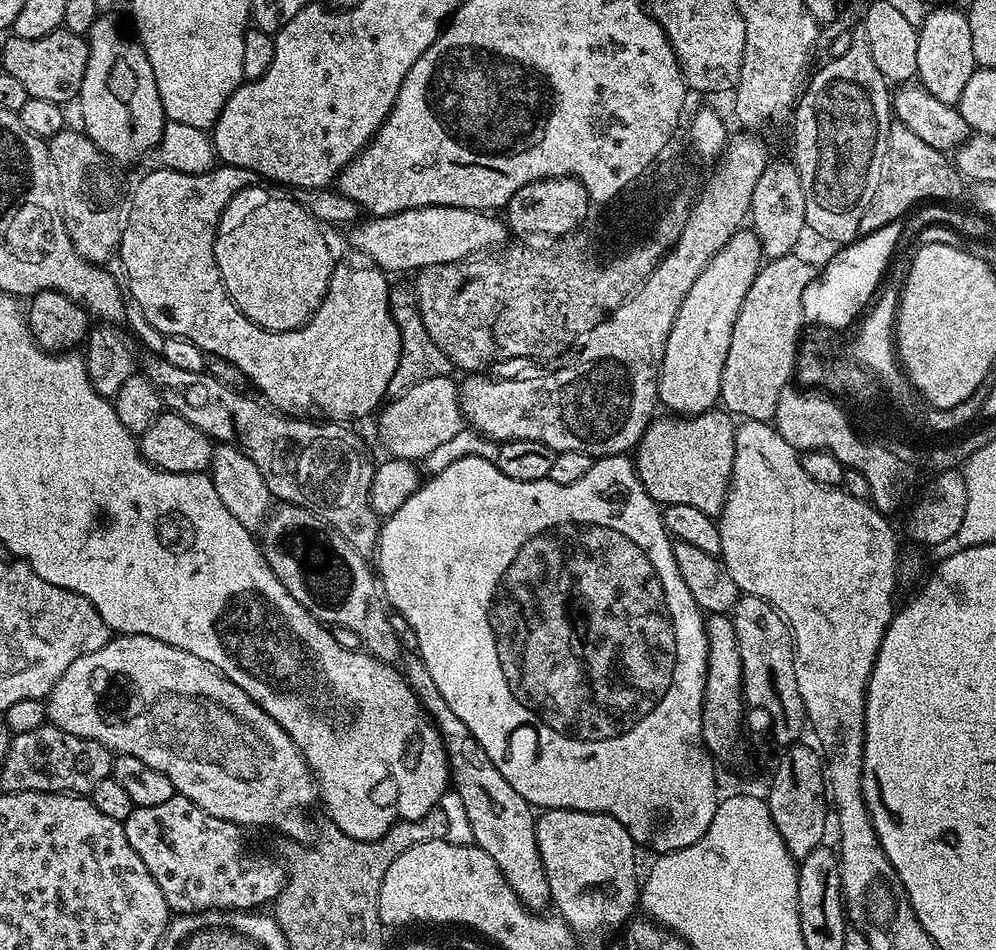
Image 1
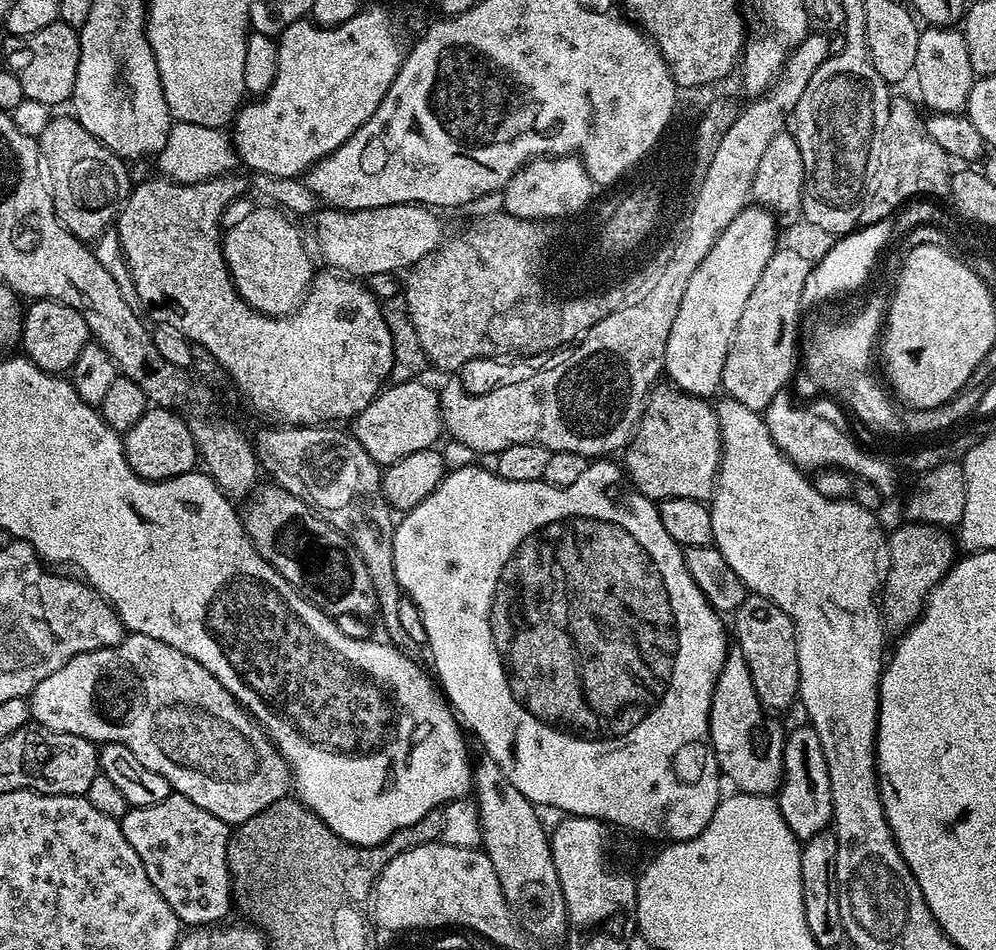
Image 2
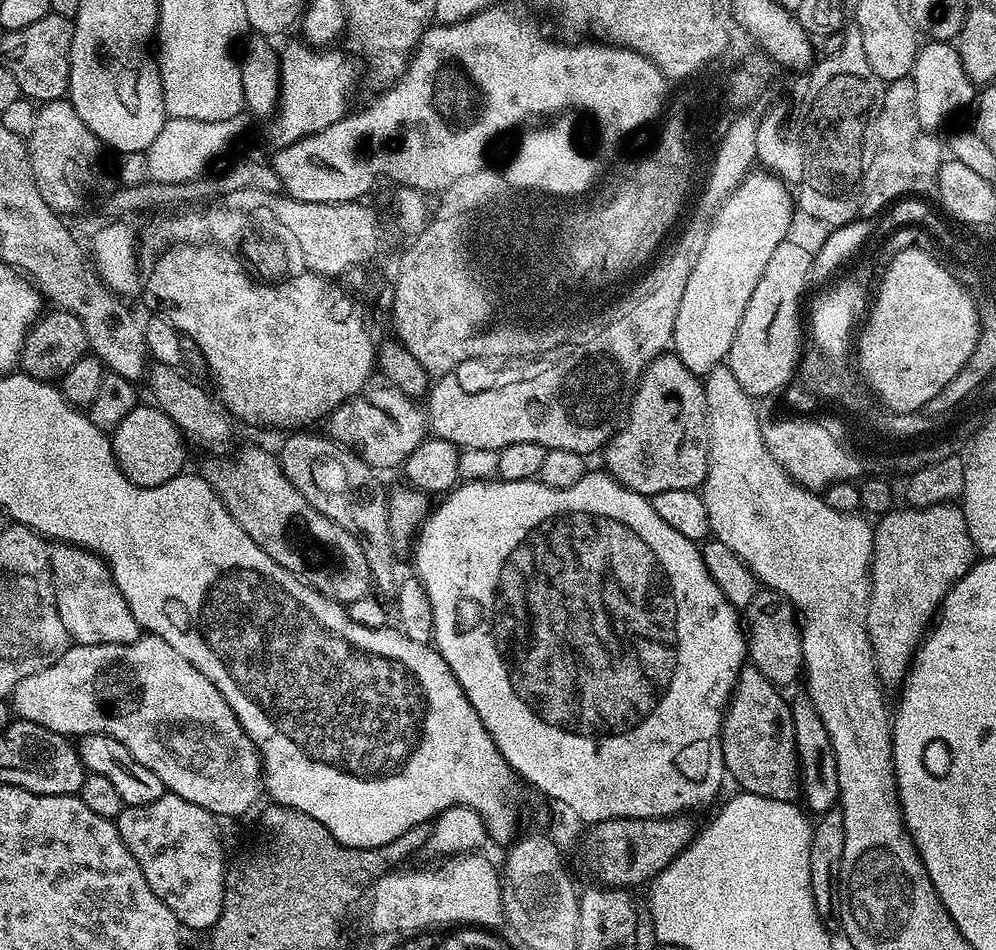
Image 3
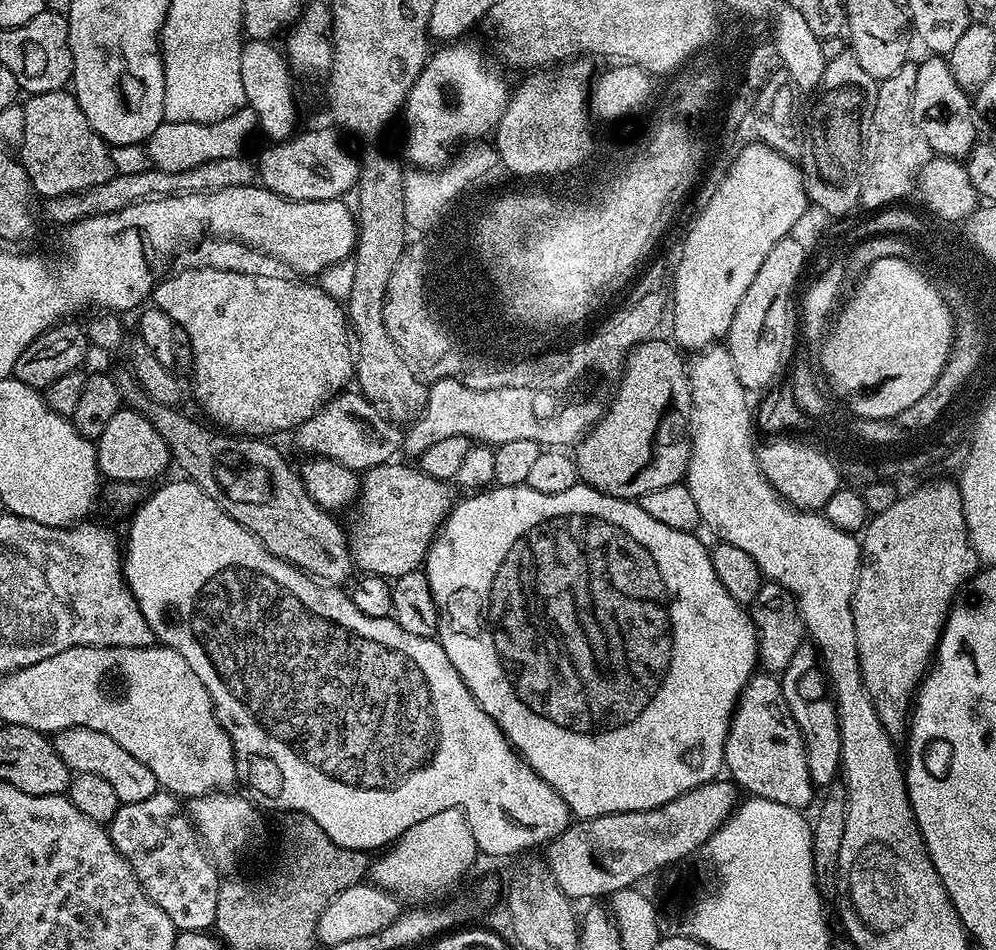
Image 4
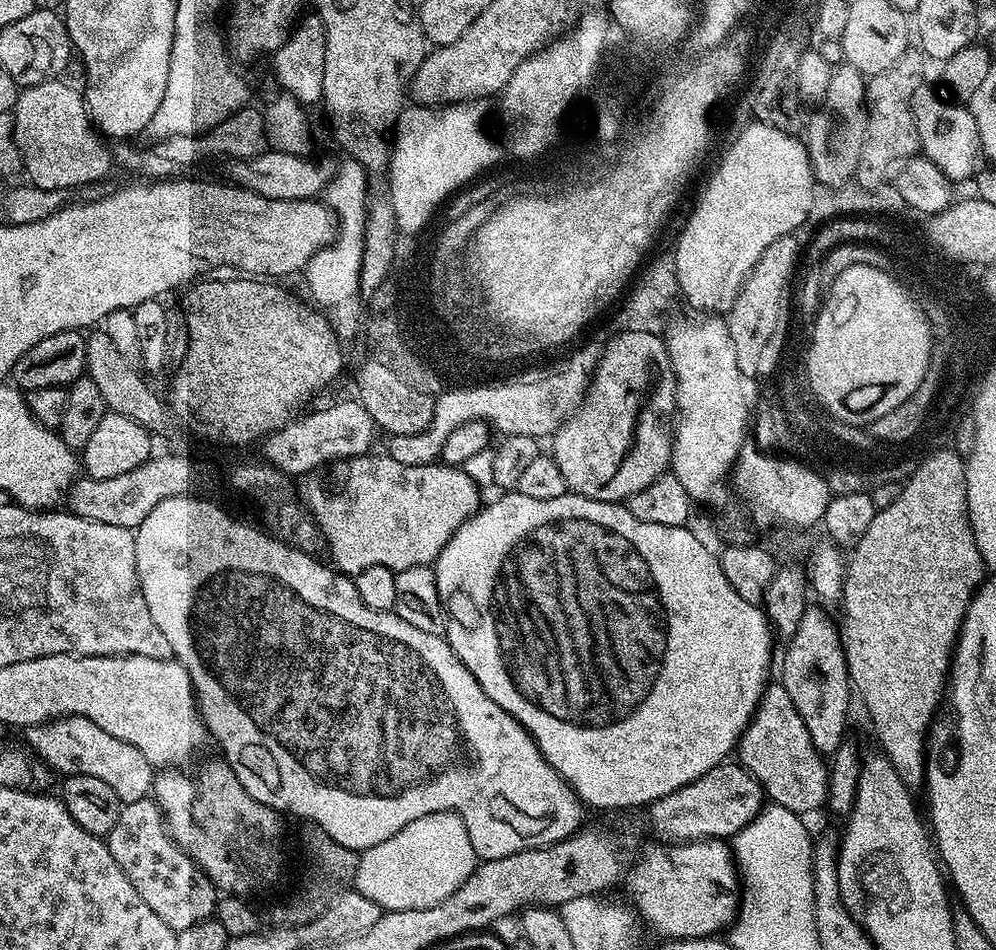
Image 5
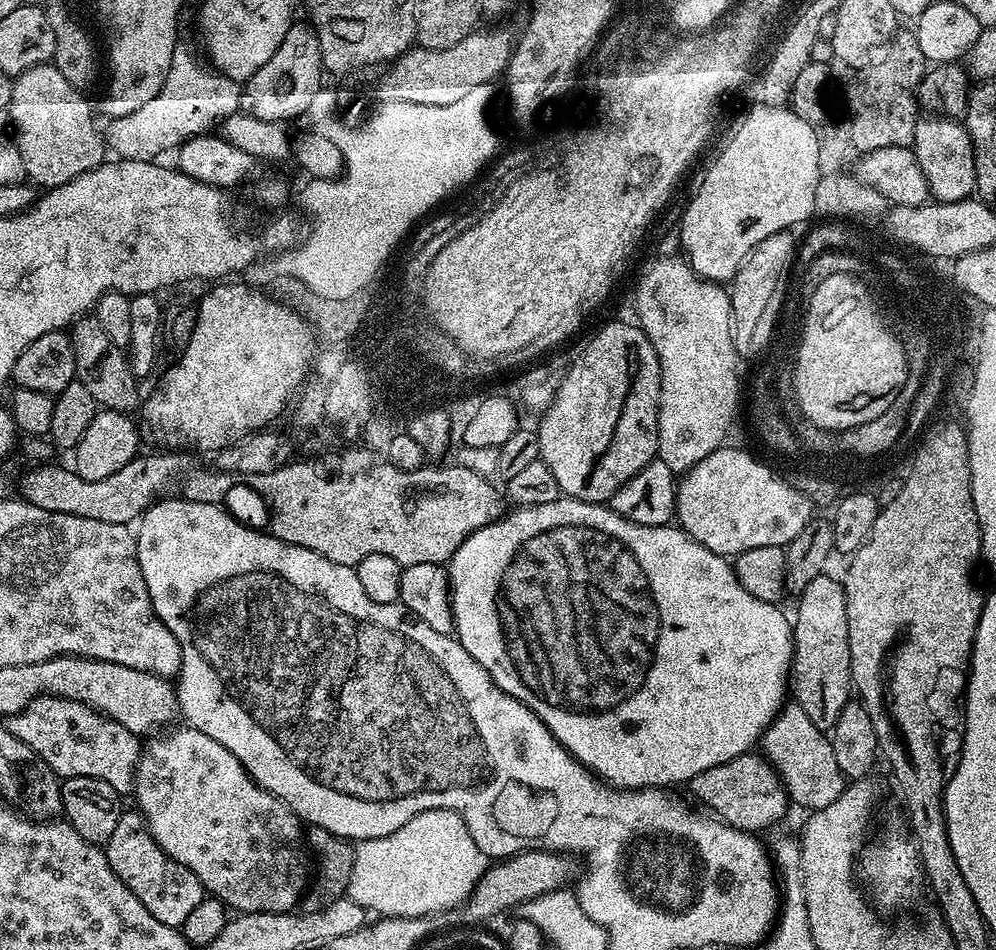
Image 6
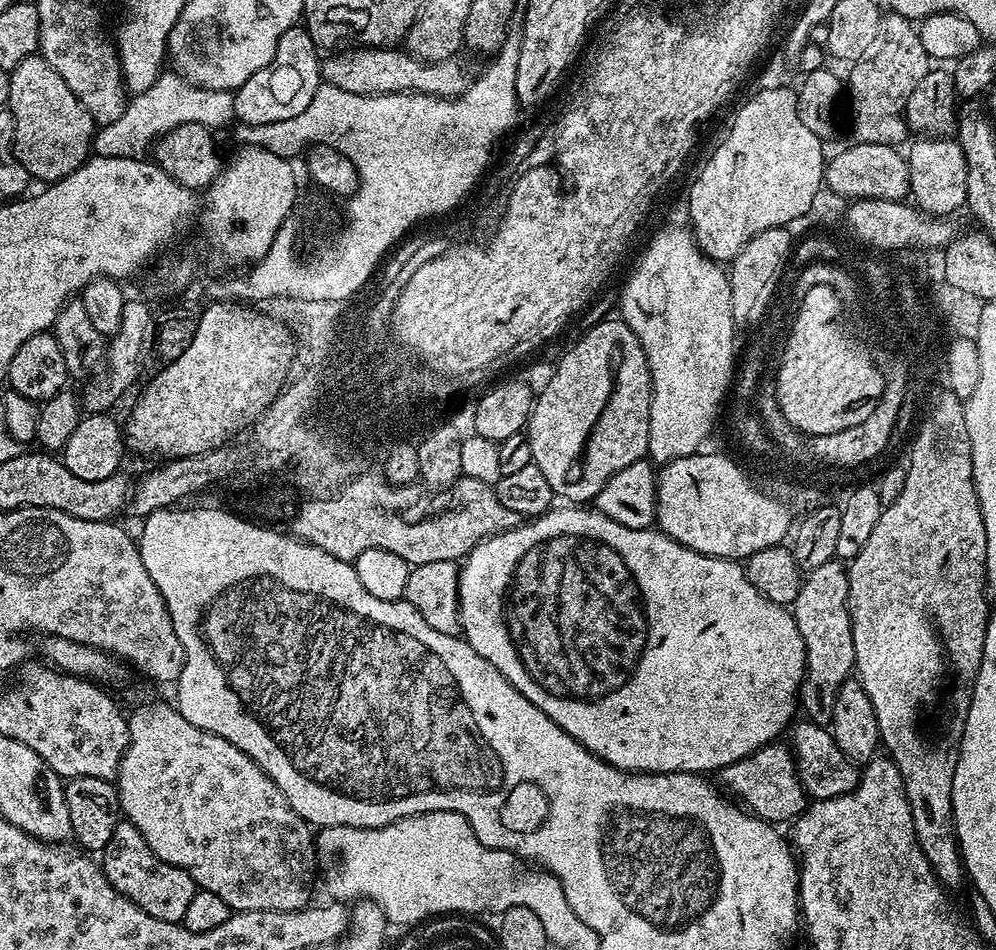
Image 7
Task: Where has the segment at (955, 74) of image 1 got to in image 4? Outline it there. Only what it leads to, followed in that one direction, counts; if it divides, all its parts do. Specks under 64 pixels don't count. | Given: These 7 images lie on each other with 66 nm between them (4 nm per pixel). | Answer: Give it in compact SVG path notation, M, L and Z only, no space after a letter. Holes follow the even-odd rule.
M932 54L929 60L916 64L916 81L912 99L912 117L914 126L926 138L926 142L937 156L951 158L967 157L972 145L977 143L976 120L972 117L974 104L969 93L954 78L947 59L940 54Z

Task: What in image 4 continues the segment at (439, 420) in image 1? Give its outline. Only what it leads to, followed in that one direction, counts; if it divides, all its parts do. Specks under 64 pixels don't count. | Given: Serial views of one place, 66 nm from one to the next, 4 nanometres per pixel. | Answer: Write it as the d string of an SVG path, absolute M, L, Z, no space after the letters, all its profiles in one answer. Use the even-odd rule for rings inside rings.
M352 390L339 393L306 423L299 425L292 438L298 449L308 456L324 456L338 460L355 472L365 472L374 466L393 461L403 449L403 429L388 417L379 405L366 399L361 393Z

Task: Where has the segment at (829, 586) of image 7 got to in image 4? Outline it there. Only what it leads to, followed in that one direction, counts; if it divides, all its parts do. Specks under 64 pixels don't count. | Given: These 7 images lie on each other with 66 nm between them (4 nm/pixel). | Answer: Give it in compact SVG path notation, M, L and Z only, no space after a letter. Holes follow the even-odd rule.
M808 642L801 644L794 658L790 658L790 662L784 667L779 681L782 694L786 698L786 706L790 706L790 714L794 722L798 722L798 730L804 739L806 766L810 766L813 785L827 786L837 779L840 772L842 738L836 702L830 695L828 677L817 649Z

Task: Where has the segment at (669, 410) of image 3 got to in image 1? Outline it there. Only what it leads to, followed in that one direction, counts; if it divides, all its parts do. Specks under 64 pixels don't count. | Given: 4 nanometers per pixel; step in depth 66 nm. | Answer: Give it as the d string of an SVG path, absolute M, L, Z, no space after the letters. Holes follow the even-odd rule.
M709 410L700 416L662 416L653 419L634 449L642 486L661 506L694 506L702 514L719 517L732 483L737 421L724 410Z

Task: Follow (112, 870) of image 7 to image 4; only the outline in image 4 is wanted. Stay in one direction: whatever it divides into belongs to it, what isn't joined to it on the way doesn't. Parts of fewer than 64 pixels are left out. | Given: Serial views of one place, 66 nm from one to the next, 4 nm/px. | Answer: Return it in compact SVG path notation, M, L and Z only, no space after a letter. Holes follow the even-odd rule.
M158 790L142 802L121 804L107 829L150 902L167 914L177 932L207 932L215 925L222 876L177 797Z

